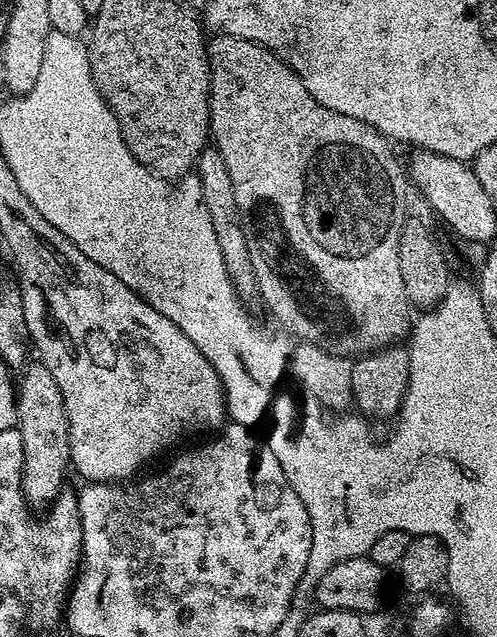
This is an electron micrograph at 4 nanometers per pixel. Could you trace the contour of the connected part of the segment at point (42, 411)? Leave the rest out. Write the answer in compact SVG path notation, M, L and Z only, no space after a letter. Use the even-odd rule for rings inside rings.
M39 359L25 364L19 374L16 392L16 425L22 435L24 500L33 508L42 506L45 508L61 493L64 476L70 473L72 456L68 438L68 416L66 407L62 403L62 391L58 391L58 383L54 383L54 375L50 375L48 368Z

